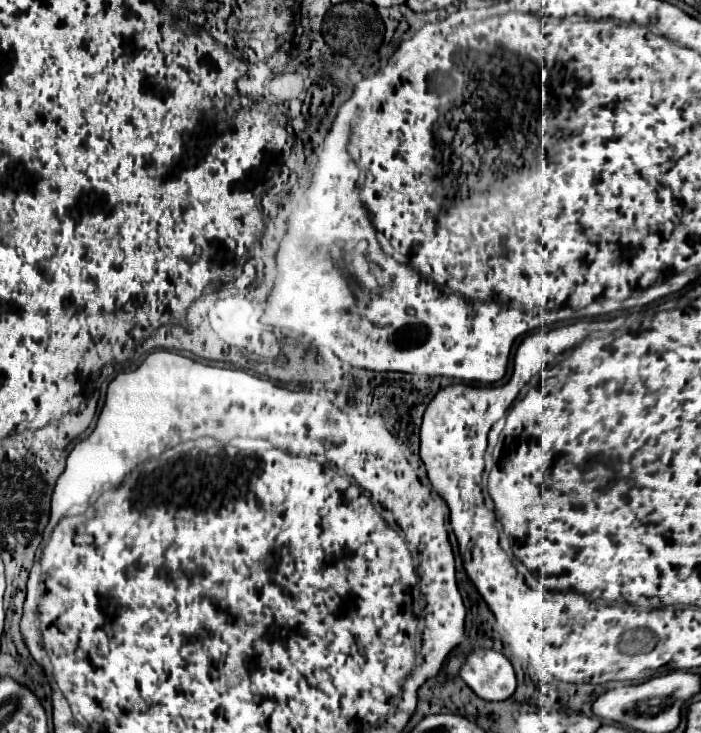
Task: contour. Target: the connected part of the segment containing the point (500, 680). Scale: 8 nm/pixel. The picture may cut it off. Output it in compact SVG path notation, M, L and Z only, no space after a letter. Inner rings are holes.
M474 649L462 669L462 681L486 701L504 701L516 691L516 675L506 655L496 649Z

